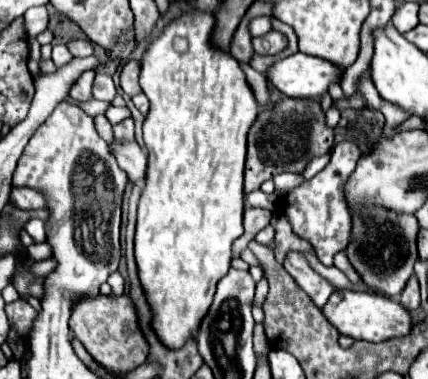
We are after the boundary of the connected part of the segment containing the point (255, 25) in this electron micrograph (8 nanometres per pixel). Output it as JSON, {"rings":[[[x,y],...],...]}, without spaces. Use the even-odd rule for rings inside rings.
{"rings":[[[256,16],[256,18],[252,18],[250,24],[248,24],[248,32],[250,32],[252,36],[262,36],[262,34],[270,32],[270,28],[272,28],[270,16]]]}

